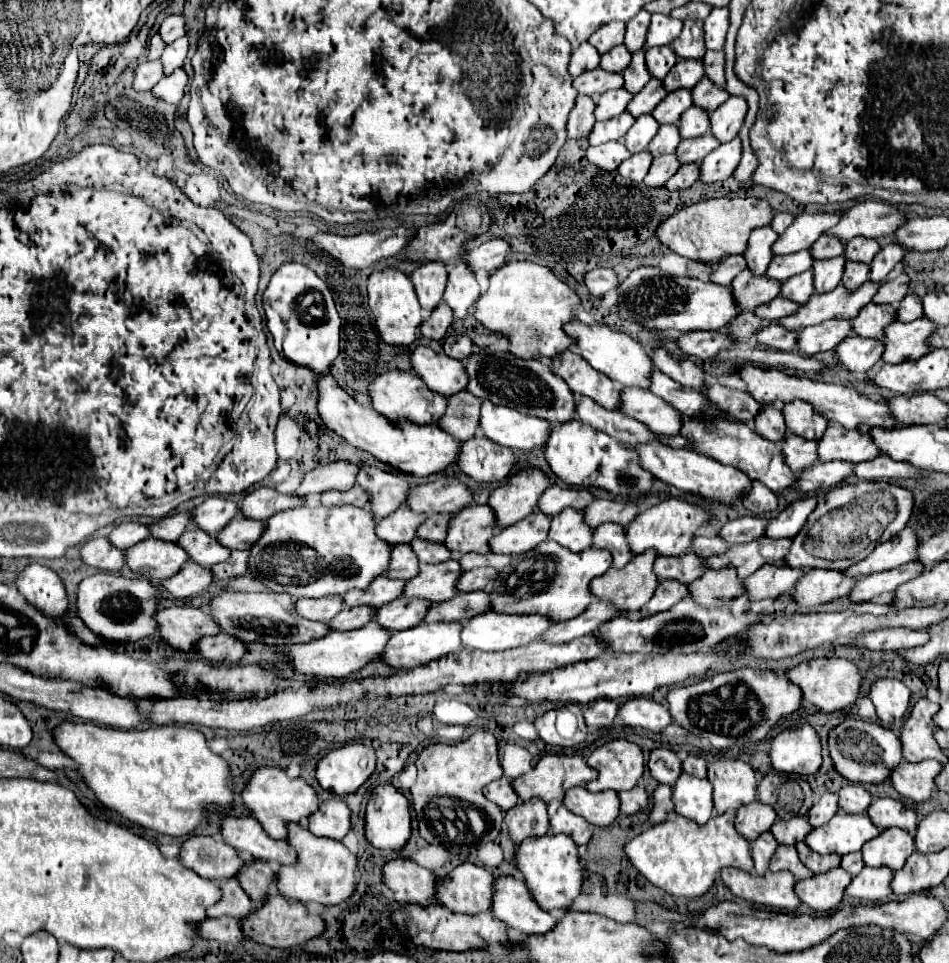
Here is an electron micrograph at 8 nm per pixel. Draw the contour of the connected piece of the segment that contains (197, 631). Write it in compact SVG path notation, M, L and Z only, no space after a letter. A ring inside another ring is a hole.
M162 607L158 609L156 621L160 625L160 635L174 649L188 655L194 653L198 639L220 633L216 621L206 611L196 607Z

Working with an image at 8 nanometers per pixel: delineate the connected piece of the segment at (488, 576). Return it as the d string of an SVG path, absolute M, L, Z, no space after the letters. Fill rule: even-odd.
M478 567L478 569L462 573L462 577L458 581L458 589L460 589L460 593L462 591L478 591L478 589L484 589L496 577L498 577L498 571L494 567Z

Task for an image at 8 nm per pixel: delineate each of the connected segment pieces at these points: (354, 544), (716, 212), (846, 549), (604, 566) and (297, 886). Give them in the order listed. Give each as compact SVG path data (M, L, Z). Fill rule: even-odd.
M342 505L342 507L296 507L296 509L288 509L284 513L276 513L274 517L270 517L266 521L266 531L264 537L260 537L260 541L250 549L250 571L262 579L266 583L268 589L276 591L276 593L288 593L292 597L326 597L326 595L344 595L348 589L366 589L376 577L386 575L388 567L390 567L390 557L392 557L392 547L388 543L384 543L382 539L378 539L376 535L376 517L368 511L368 509L360 509L360 507L352 507L352 505Z
M746 197L746 199L708 199L684 207L676 215L668 217L656 231L656 237L674 253L702 263L718 263L728 255L744 253L748 247L748 235L756 227L770 225L774 209L768 201Z
M858 481L844 483L830 489L818 503L816 511L808 517L806 525L794 537L790 553L784 563L802 569L848 569L850 565L868 557L868 541L874 537L894 537L910 521L914 511L912 491L888 481ZM882 497L892 499L894 505L882 507Z
M542 541L542 545L538 545L534 551L528 553L520 553L514 555L512 563L506 565L500 571L500 577L492 583L492 607L494 611L500 613L538 613L538 615L548 615L554 621L566 621L572 619L580 613L584 613L584 609L596 599L590 591L590 581L602 573L606 573L612 565L612 555L606 549L586 549L580 553L574 553L562 545L558 545L556 541Z
M286 823L286 841L296 849L298 859L292 865L280 865L276 873L276 889L280 895L296 901L316 901L320 905L338 905L348 899L356 885L356 855L340 841L316 837L298 823Z

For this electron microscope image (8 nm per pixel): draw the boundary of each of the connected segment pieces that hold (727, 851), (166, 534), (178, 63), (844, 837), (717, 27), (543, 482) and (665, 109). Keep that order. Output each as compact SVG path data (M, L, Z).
M728 811L712 817L708 823L698 825L686 817L672 817L648 831L636 835L624 845L624 851L632 865L656 887L678 897L700 897L714 883L722 867L736 867L742 871L752 869L750 841L740 837L734 829L736 813Z
M192 513L168 515L168 517L164 517L164 519L150 525L152 537L164 539L164 541L178 541L180 535L188 529L190 523L192 523Z
M188 35L186 37L180 37L176 39L172 45L166 45L164 53L162 53L162 63L164 63L164 73L170 75L174 69L182 67L186 55L188 55Z
M838 811L826 825L812 829L804 843L820 855L844 855L850 851L860 851L862 845L876 835L880 835L880 829L872 825L866 813L848 815Z
M716 7L704 21L704 37L706 37L706 49L720 51L724 47L726 29L728 29L728 7Z
M524 467L508 477L508 481L494 489L488 499L488 505L496 511L498 525L508 527L528 517L550 485L550 477L538 467Z
M676 89L672 93L668 93L668 97L664 97L656 109L652 111L654 119L660 123L660 125L666 125L666 123L678 123L680 121L680 115L692 107L692 91L690 89Z

